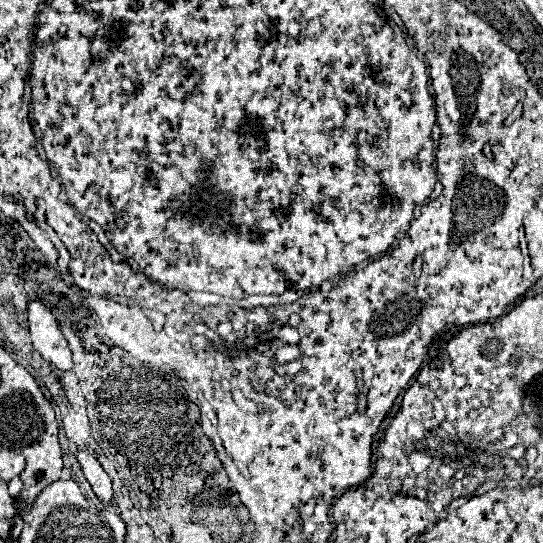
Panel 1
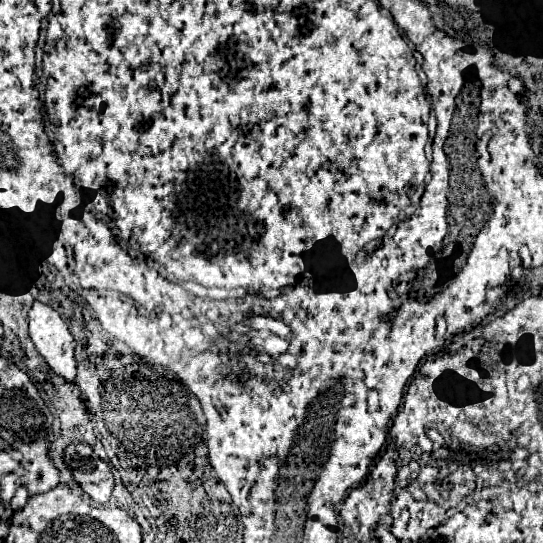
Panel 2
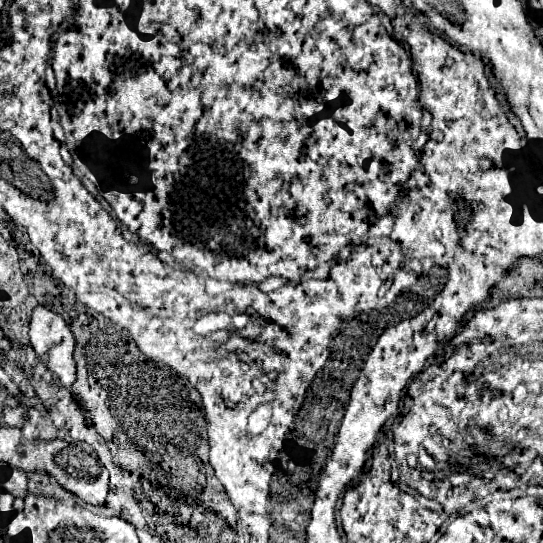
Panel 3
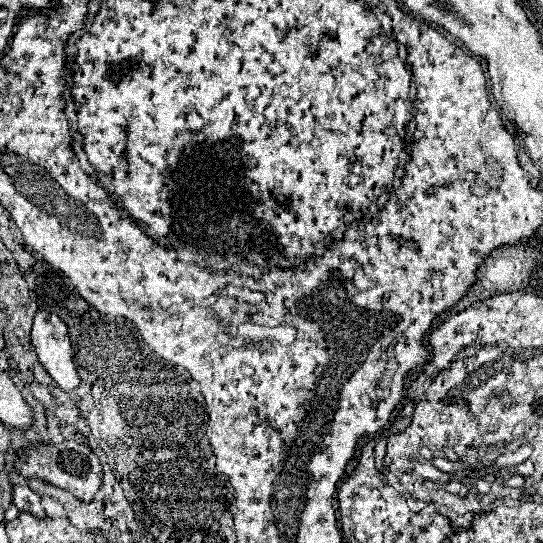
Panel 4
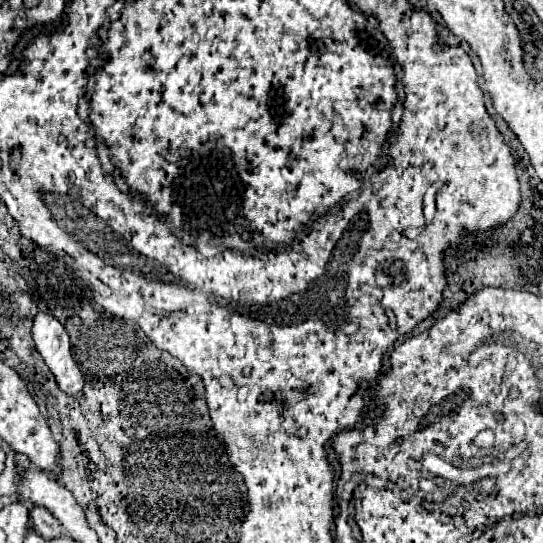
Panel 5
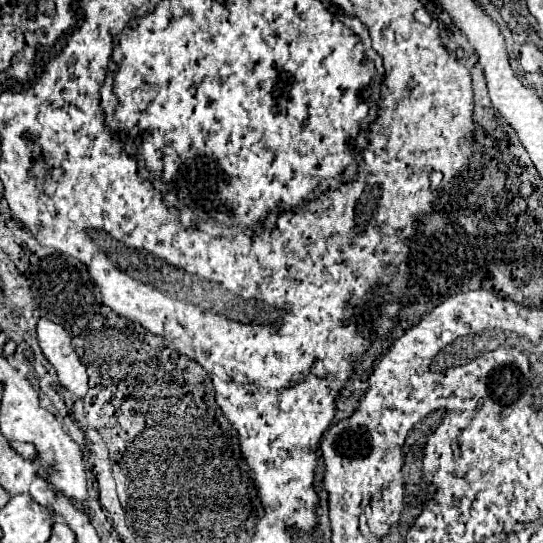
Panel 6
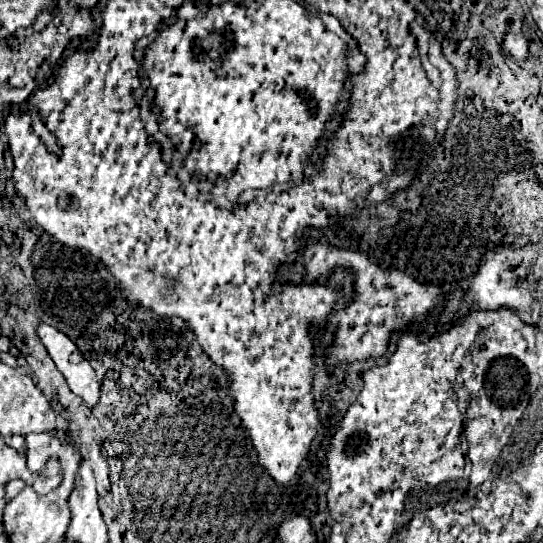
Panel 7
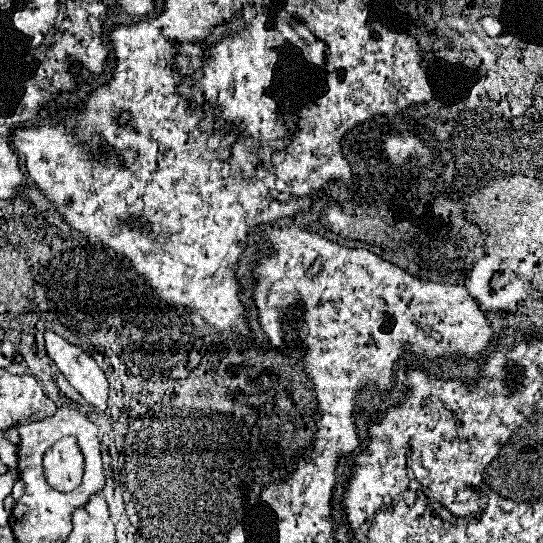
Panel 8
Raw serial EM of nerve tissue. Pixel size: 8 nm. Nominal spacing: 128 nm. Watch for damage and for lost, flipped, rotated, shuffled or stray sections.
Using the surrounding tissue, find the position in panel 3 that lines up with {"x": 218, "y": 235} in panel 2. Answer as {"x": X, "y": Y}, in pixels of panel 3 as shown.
{"x": 218, "y": 235}

